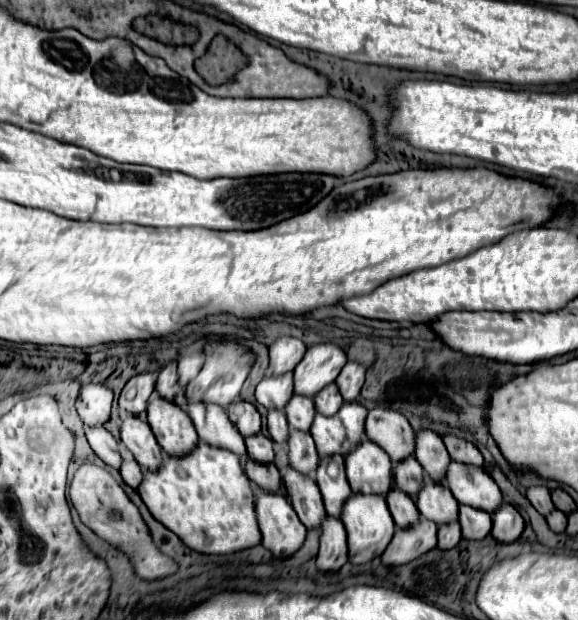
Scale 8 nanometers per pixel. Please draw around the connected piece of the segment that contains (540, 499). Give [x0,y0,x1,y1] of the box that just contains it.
[528,487,556,517]

